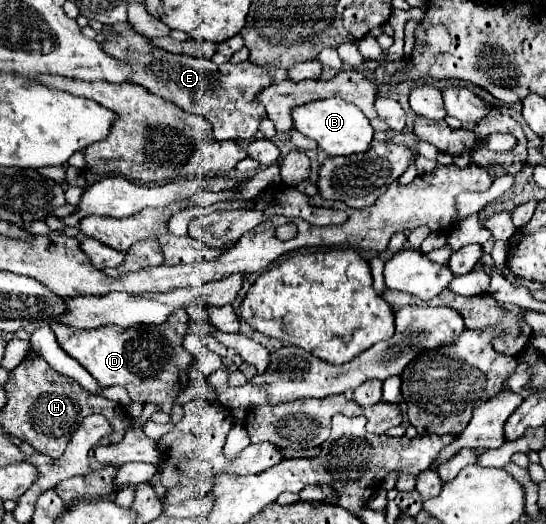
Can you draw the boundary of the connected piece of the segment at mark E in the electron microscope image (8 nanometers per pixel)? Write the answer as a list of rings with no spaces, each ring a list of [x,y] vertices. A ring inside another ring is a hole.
[[[122,24],[122,28],[108,28],[98,40],[102,42],[102,48],[112,56],[130,60],[134,64],[134,80],[132,80],[134,84],[144,86],[152,94],[170,100],[172,104],[180,106],[186,112],[206,118],[214,128],[216,140],[254,138],[254,134],[258,132],[258,124],[266,114],[254,100],[254,96],[262,88],[276,84],[278,80],[284,80],[286,78],[284,68],[262,68],[252,64],[250,60],[240,64],[226,62],[216,66],[212,60],[200,56],[178,56],[154,48],[142,34],[132,30],[134,28],[130,24]],[[110,34],[118,34],[120,38],[114,40]]]

